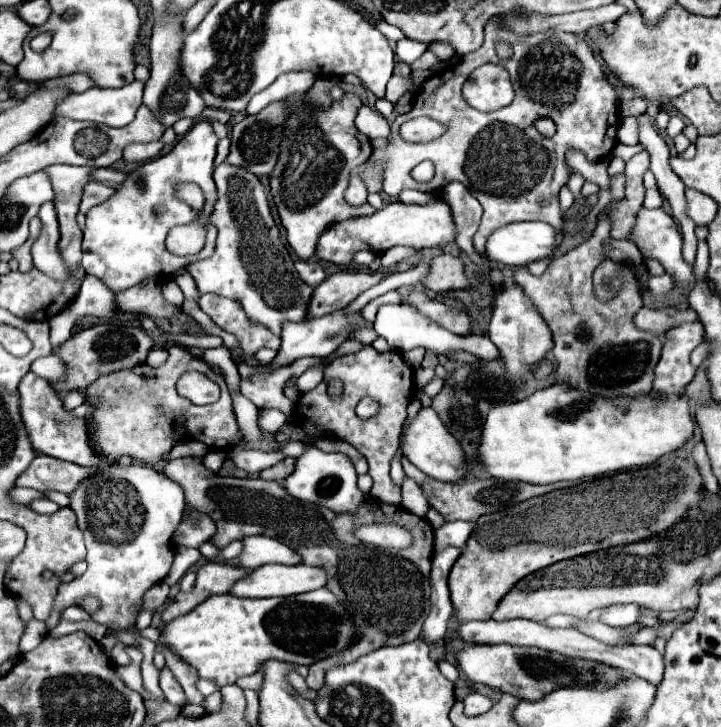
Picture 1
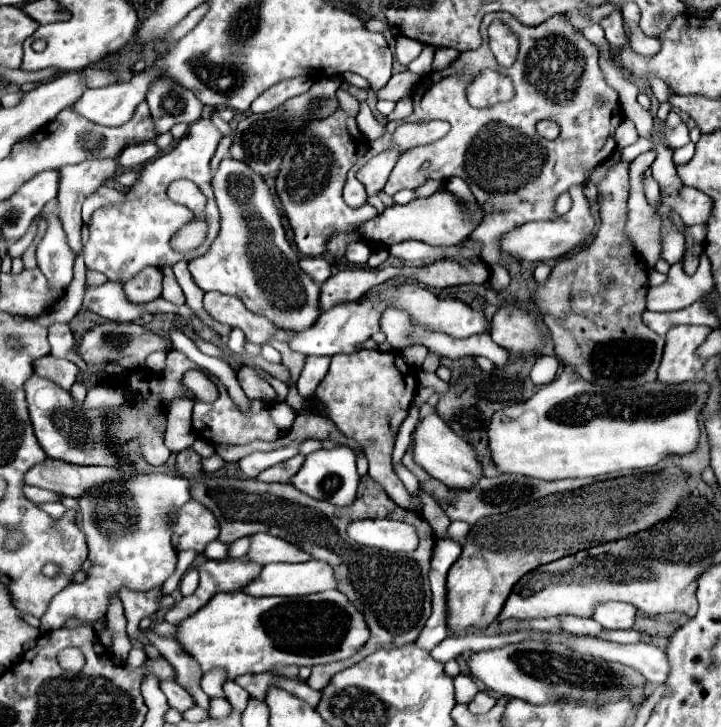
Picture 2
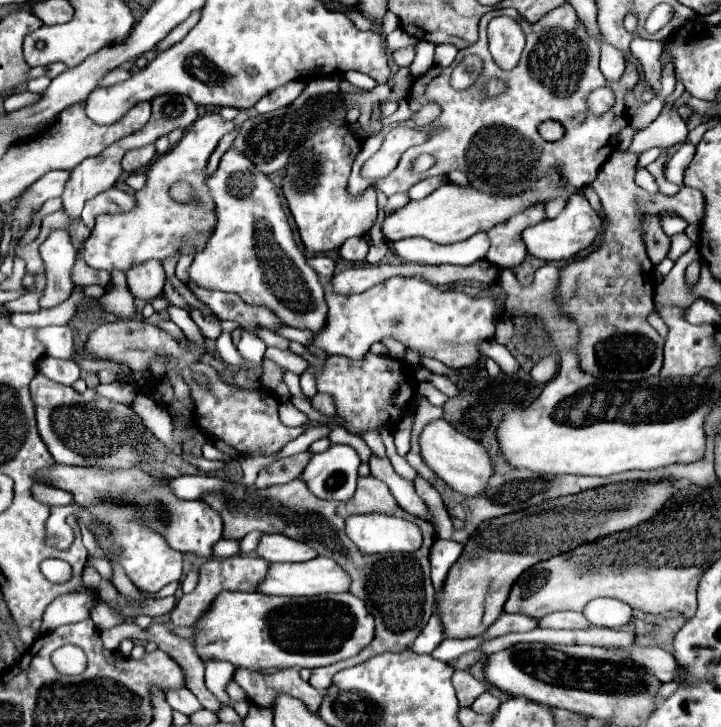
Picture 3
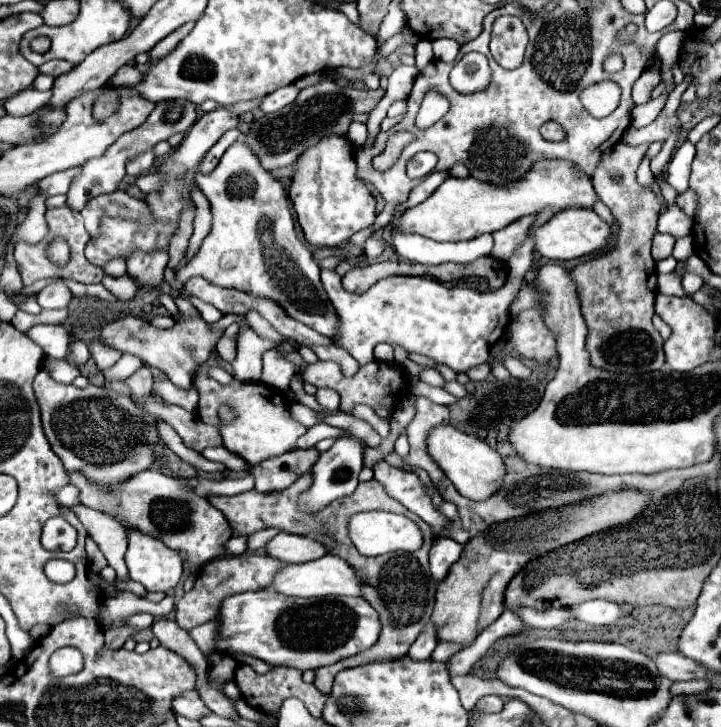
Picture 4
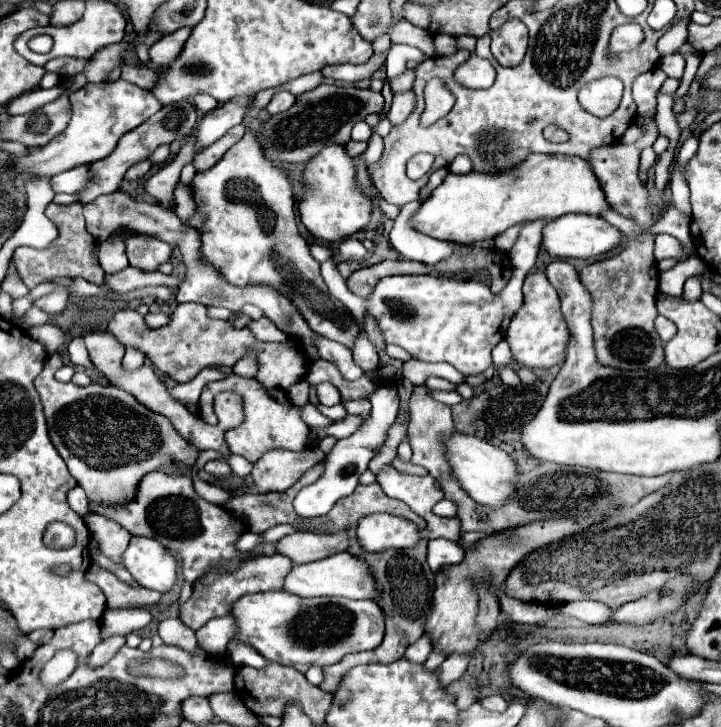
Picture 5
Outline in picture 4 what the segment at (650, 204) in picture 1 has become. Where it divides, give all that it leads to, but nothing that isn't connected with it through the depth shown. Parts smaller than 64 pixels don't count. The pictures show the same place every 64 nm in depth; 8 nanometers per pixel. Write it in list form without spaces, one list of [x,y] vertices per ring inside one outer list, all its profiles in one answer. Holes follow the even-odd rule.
[[[644,156],[640,166],[638,166],[638,182],[644,184],[644,186],[650,186],[652,180],[654,180],[654,176],[652,176],[652,170],[650,170],[650,158]]]

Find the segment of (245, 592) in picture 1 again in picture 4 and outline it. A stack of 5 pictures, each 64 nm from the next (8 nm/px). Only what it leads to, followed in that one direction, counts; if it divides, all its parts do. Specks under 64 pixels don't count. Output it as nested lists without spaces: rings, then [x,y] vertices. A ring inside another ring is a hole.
[[[328,554],[312,562],[304,564],[286,564],[272,584],[272,588],[286,596],[300,596],[300,598],[312,598],[312,596],[360,596],[362,594],[362,582],[356,576],[354,568],[340,556]]]

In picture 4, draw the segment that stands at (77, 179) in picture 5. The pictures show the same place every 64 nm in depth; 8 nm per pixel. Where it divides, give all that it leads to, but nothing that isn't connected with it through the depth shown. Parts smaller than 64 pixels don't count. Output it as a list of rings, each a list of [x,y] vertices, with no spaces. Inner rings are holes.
[[[70,168],[64,172],[56,172],[52,176],[46,176],[44,180],[38,182],[38,188],[46,194],[46,196],[54,196],[54,194],[66,194],[70,190],[70,184],[74,180],[74,176],[80,174],[80,168]]]

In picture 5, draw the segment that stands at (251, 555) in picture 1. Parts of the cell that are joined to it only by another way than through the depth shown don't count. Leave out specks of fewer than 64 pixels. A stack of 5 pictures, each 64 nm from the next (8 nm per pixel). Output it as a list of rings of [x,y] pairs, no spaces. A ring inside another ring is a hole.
[[[296,532],[278,542],[278,552],[288,554],[294,564],[316,562],[332,554],[344,552],[350,546],[346,532],[334,534],[314,534],[314,532]]]

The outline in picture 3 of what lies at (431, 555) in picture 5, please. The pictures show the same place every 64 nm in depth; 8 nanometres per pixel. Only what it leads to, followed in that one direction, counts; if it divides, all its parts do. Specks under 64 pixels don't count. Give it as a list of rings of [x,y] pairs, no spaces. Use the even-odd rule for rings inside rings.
[[[436,540],[432,550],[430,550],[430,564],[432,564],[432,582],[434,582],[434,588],[440,590],[444,580],[446,580],[446,574],[450,570],[450,566],[458,560],[458,556],[462,554],[462,546],[460,542],[454,542],[454,540]]]

